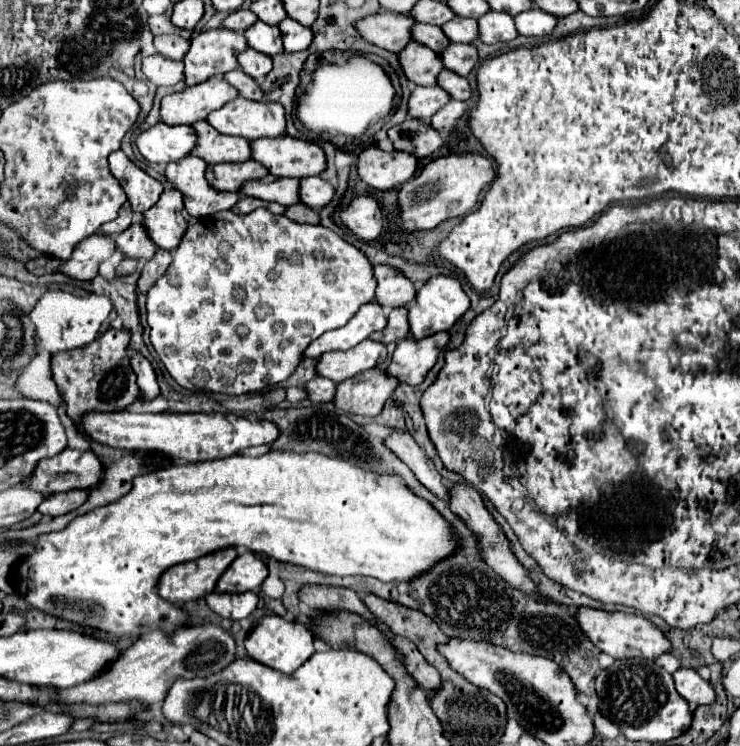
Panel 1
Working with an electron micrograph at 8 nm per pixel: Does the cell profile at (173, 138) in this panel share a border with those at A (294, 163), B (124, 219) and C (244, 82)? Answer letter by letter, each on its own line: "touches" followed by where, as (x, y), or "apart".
A: apart
B: apart
C: apart

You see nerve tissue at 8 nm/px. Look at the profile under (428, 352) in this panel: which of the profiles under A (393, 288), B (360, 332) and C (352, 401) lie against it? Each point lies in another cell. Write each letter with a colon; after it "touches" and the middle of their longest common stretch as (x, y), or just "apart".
A: apart
B: apart
C: touches (393, 375)

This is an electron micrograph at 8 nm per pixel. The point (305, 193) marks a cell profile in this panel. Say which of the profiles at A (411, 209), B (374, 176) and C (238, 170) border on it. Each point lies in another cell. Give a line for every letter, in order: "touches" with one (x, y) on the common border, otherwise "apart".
A: apart
B: apart
C: apart

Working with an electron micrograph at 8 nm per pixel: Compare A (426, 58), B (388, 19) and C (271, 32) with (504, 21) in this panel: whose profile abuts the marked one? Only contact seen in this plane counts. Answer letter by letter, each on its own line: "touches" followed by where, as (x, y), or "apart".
A: apart
B: apart
C: apart

